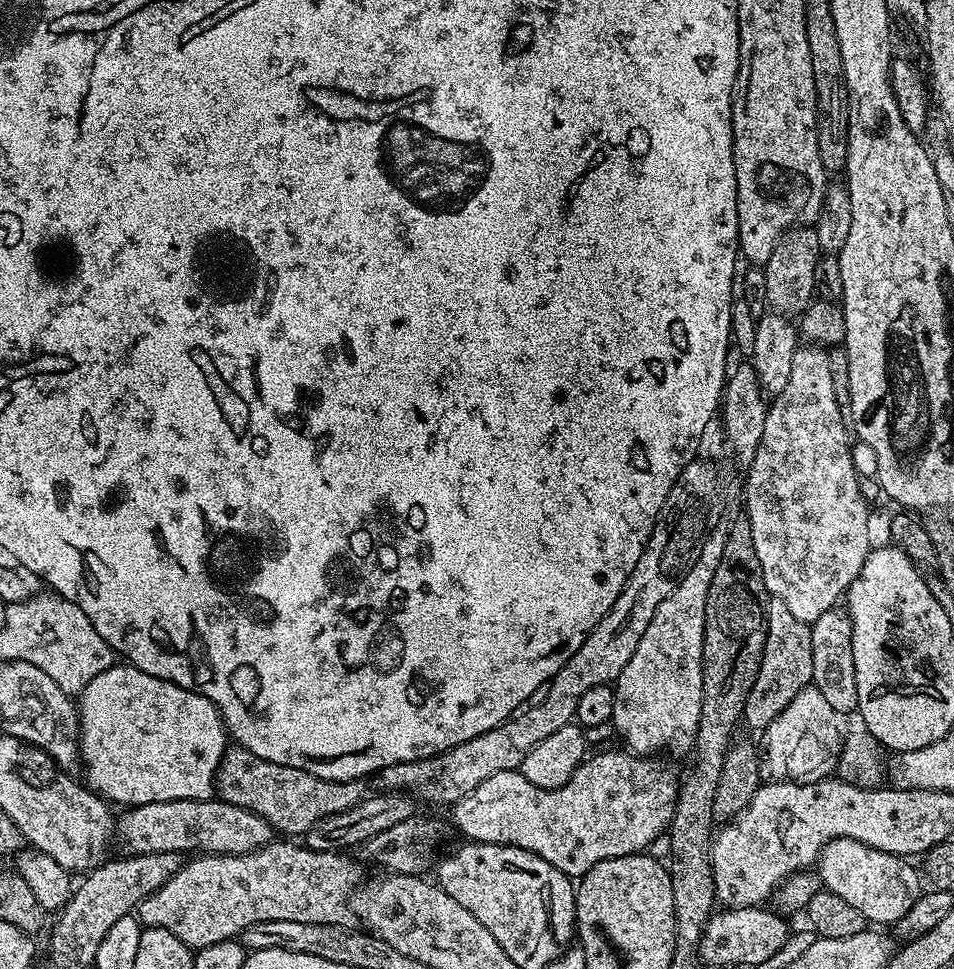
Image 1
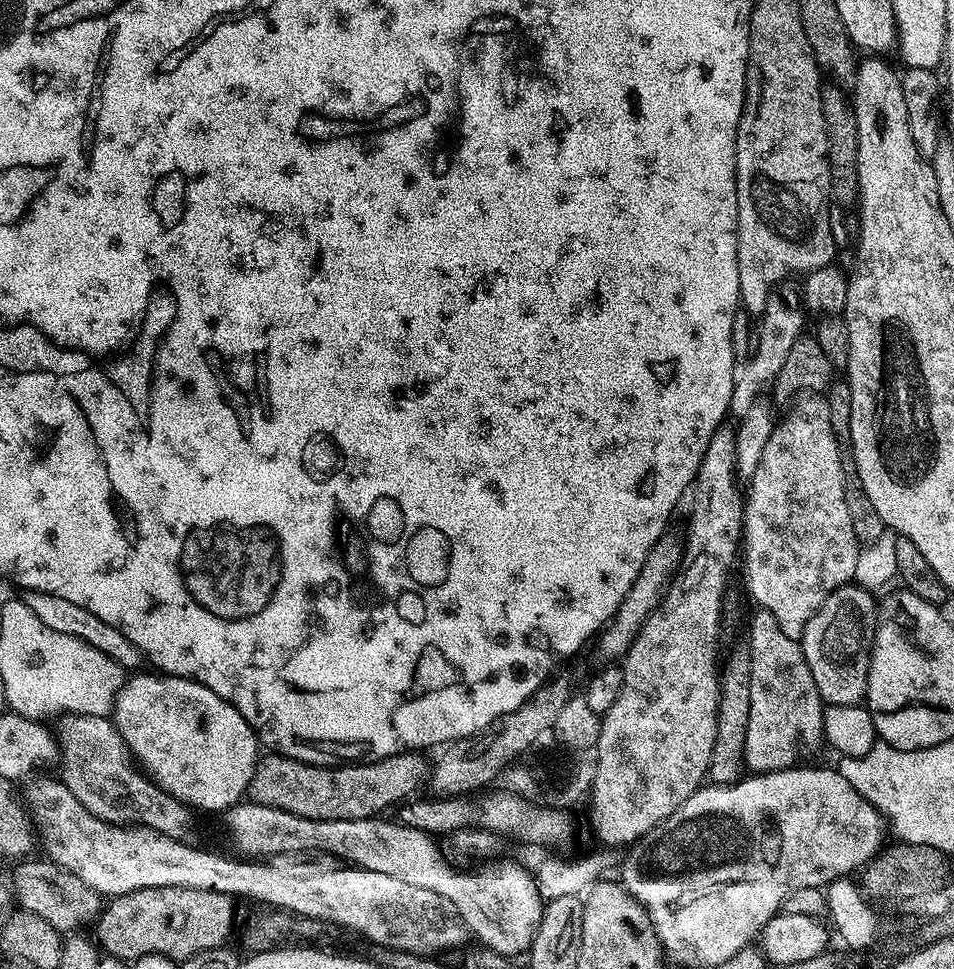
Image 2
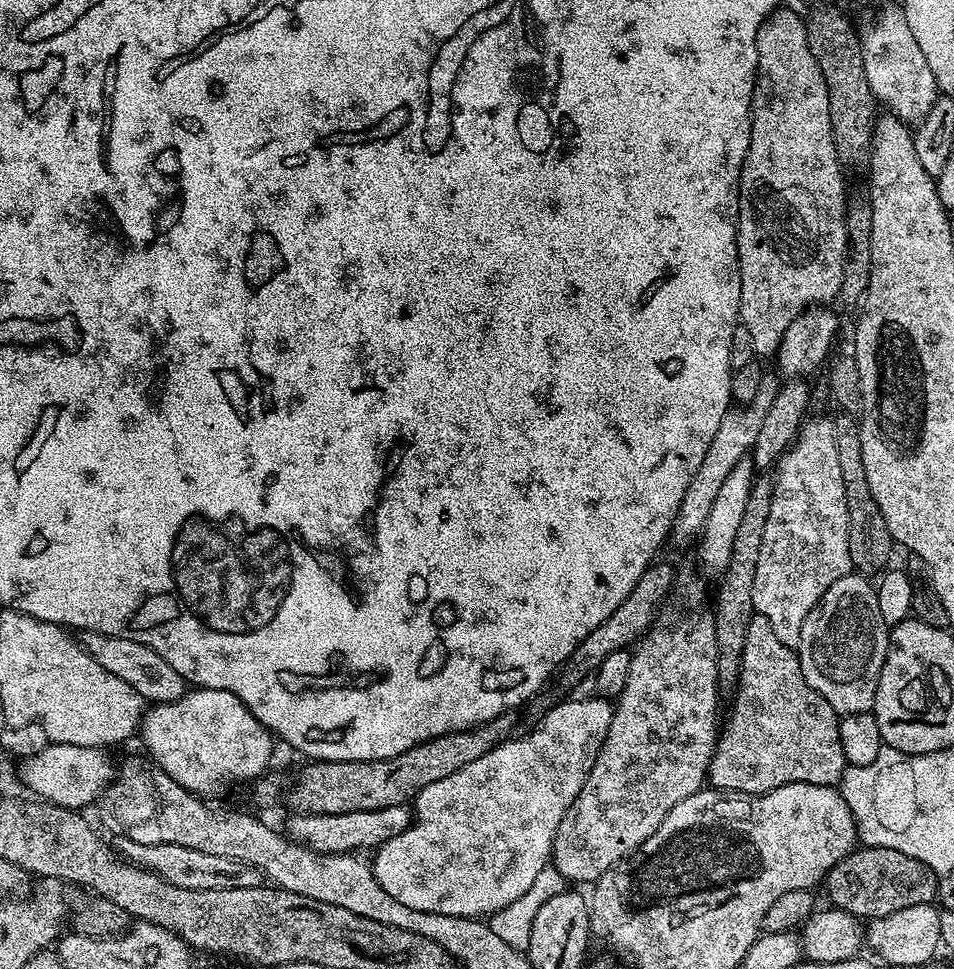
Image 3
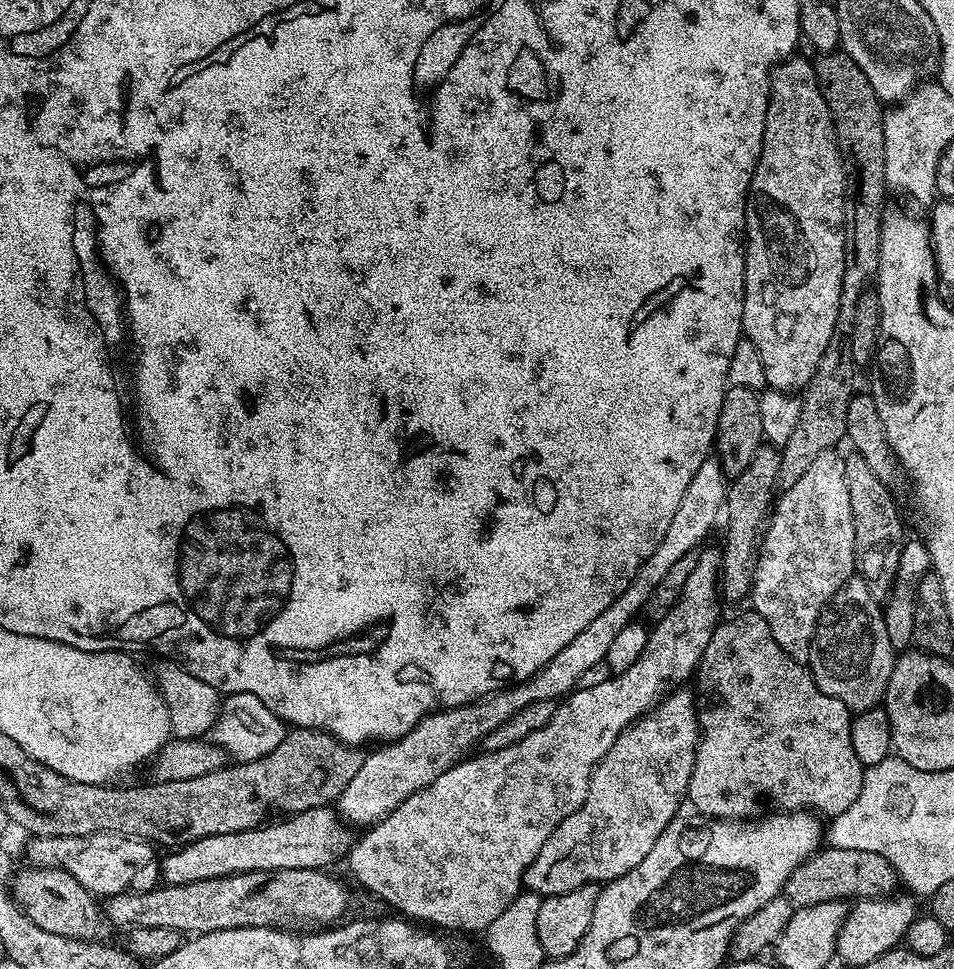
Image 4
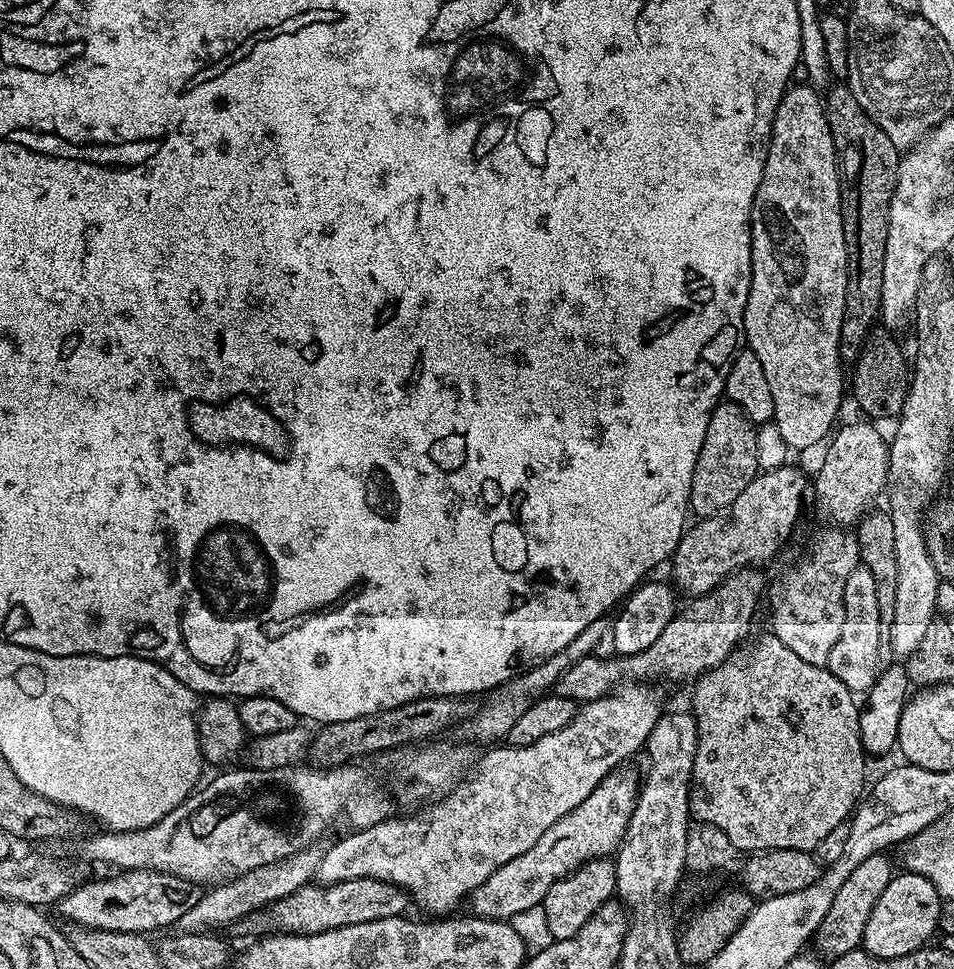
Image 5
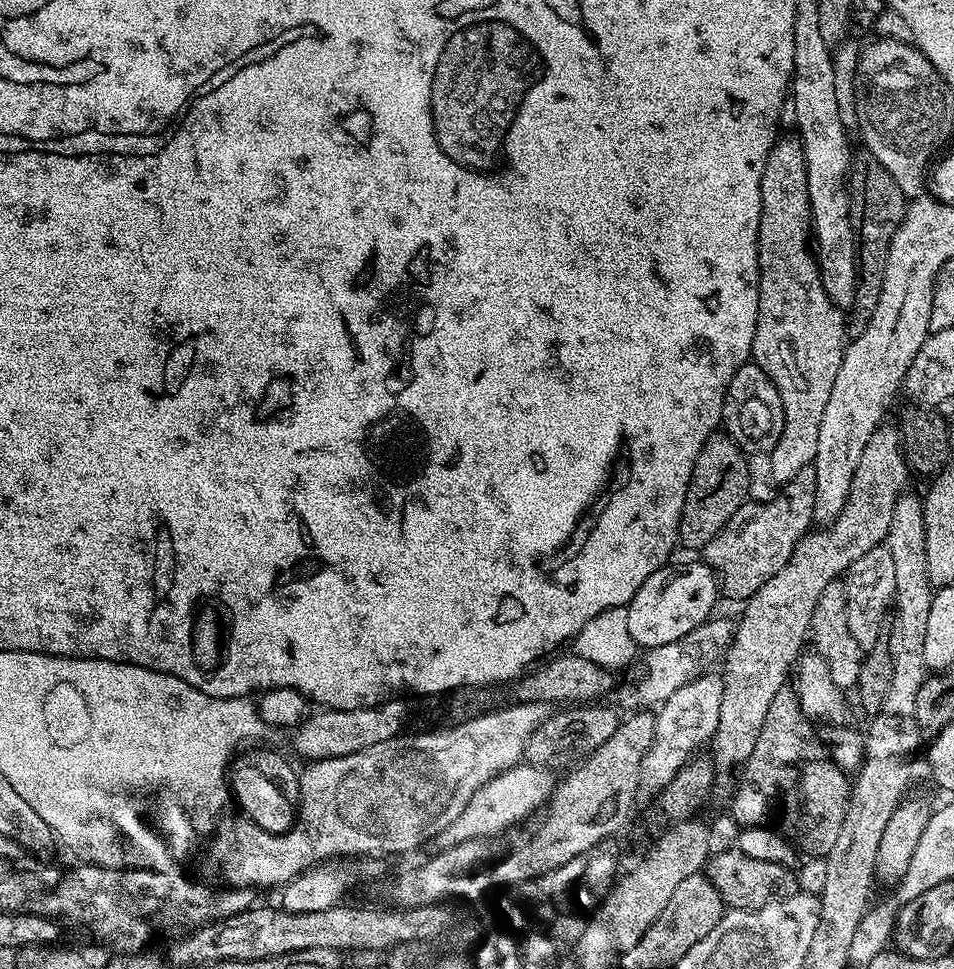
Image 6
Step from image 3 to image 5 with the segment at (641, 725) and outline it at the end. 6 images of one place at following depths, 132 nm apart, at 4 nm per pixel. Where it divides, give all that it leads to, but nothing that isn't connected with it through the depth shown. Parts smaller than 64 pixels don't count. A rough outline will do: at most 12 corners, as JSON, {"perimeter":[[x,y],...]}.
{"perimeter":[[621,766],[466,897],[511,921],[617,851],[638,776]]}

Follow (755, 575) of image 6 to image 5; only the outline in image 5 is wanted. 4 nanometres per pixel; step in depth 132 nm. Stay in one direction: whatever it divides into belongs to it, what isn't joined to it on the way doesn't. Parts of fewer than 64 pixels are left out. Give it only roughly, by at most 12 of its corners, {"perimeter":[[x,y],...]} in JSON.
{"perimeter":[[787,463],[697,519],[670,561],[688,598],[783,546],[810,488]]}

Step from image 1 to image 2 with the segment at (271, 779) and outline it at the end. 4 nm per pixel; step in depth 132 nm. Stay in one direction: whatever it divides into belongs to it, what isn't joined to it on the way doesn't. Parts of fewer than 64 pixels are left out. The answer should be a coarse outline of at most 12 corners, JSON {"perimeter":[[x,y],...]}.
{"perimeter":[[416,750],[339,766],[257,759],[247,799],[357,820],[426,780]]}

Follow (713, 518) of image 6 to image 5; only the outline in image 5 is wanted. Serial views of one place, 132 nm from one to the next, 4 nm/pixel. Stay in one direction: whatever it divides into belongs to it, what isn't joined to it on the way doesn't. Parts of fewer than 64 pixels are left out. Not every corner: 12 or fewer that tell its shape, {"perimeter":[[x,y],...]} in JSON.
{"perimeter":[[717,404],[688,499],[693,517],[726,511],[758,475],[756,429]]}

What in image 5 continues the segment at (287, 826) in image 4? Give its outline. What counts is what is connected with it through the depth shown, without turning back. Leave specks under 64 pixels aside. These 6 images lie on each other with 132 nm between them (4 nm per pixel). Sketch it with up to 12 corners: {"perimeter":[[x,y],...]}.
{"perimeter":[[152,868],[81,883],[54,908],[73,925],[153,934],[200,900]]}

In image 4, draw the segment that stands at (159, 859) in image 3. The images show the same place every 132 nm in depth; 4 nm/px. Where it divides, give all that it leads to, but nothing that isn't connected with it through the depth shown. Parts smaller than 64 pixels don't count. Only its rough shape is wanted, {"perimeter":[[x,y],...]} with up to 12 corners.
{"perimeter":[[95,832],[32,836],[31,867],[62,869],[100,898],[148,891],[155,847]]}

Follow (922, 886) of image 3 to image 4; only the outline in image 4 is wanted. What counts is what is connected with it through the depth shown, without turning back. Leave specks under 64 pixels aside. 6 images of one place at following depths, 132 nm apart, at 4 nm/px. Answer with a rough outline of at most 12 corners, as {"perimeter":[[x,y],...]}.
{"perimeter":[[821,847],[783,895],[796,908],[897,891],[894,866],[870,850]]}

